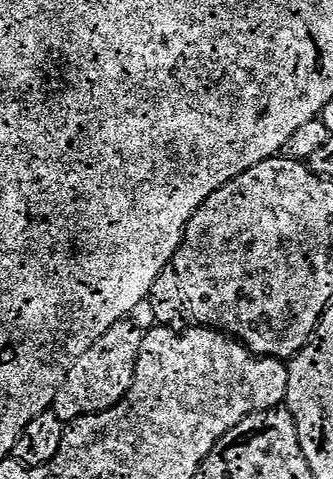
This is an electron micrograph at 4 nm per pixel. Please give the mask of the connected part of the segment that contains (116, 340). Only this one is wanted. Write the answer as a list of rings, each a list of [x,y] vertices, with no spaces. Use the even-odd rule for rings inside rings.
[[[129,318],[119,319],[110,325],[110,329],[106,329],[106,333],[102,333],[102,337],[98,337],[94,345],[90,345],[90,349],[86,349],[86,353],[74,361],[50,409],[60,419],[68,421],[78,415],[94,415],[97,411],[105,411],[122,401],[134,381],[143,340],[144,332]]]

